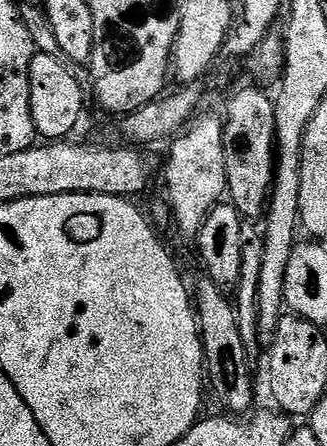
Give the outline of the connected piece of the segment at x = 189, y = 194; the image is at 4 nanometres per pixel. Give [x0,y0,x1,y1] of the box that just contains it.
[164,112,226,238]

